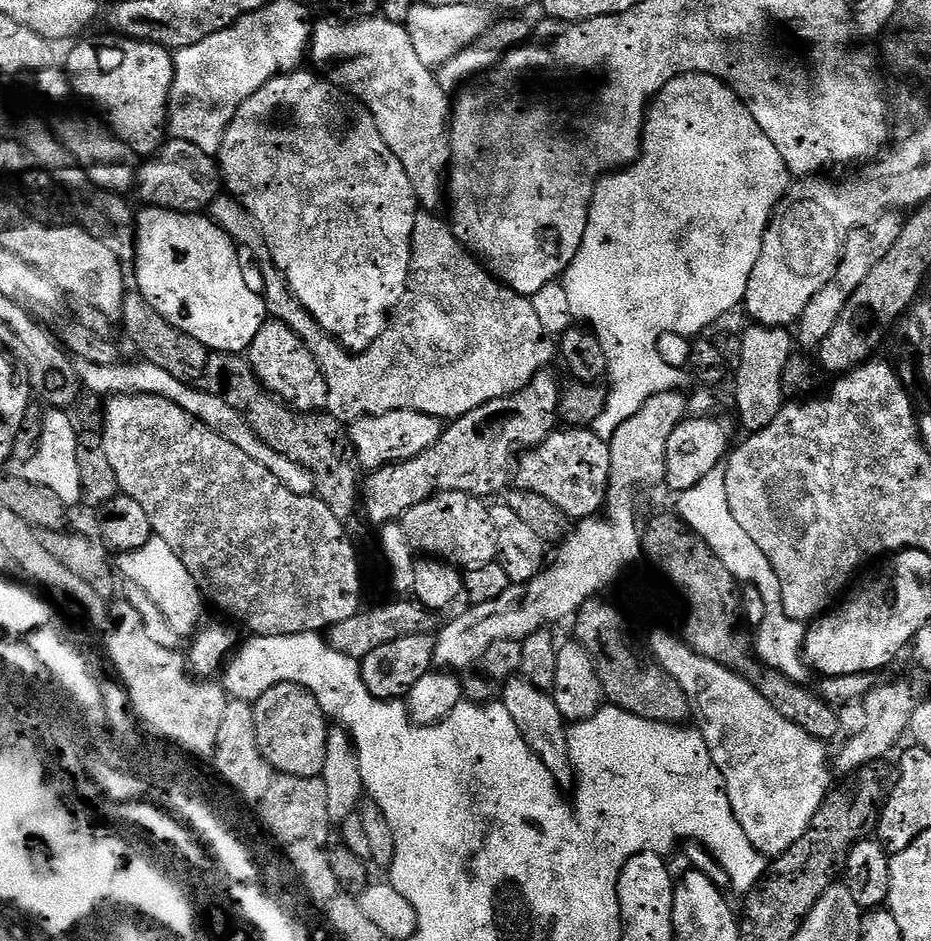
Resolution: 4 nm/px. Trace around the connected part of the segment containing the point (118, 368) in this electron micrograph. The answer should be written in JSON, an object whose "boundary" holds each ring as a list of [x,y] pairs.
{"boundary":[[[141,359],[140,364],[124,363],[117,362],[112,366],[98,366],[94,362],[85,360],[75,361],[81,385],[87,391],[89,388],[94,395],[111,398],[117,394],[137,392],[166,398],[170,402],[182,406],[182,410],[186,410],[186,414],[198,418],[210,430],[214,430],[222,438],[226,438],[226,442],[234,442],[234,446],[238,446],[238,450],[250,454],[250,458],[254,458],[254,462],[262,462],[262,466],[266,466],[266,470],[270,470],[270,474],[274,474],[274,478],[278,478],[287,488],[294,490],[294,494],[311,496],[315,493],[316,487],[312,473],[306,471],[302,466],[298,466],[298,462],[290,462],[290,458],[278,454],[278,450],[270,450],[270,446],[266,446],[266,442],[262,442],[262,438],[258,438],[258,434],[254,434],[247,418],[238,410],[234,410],[234,406],[222,402],[222,398],[214,398],[214,394],[206,394],[202,390],[194,390],[194,386],[186,386],[186,382],[178,382],[178,378],[173,378],[167,370],[161,370],[146,359]]]}

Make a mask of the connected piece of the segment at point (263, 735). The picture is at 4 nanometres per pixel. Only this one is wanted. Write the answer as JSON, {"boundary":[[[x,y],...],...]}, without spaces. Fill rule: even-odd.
{"boundary":[[[275,684],[266,690],[255,701],[256,741],[268,765],[281,776],[297,776],[298,778],[323,777],[326,766],[326,750],[328,749],[329,717],[325,716],[322,706],[316,701],[316,695],[300,684]]]}

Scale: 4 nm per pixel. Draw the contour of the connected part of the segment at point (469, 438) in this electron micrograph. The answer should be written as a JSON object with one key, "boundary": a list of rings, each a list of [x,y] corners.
{"boundary":[[[552,370],[539,372],[522,390],[506,398],[491,399],[490,402],[476,407],[469,414],[451,421],[441,431],[438,442],[415,456],[414,459],[404,460],[402,463],[388,464],[386,467],[373,469],[362,482],[361,507],[365,519],[375,526],[383,526],[399,521],[405,513],[414,506],[429,500],[438,493],[468,493],[471,496],[489,498],[511,485],[515,477],[516,465],[524,453],[532,451],[541,444],[546,437],[551,436],[559,425],[560,400],[562,383]]]}

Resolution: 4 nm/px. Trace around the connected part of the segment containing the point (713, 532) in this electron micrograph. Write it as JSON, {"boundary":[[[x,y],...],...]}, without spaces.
{"boundary":[[[723,467],[710,470],[710,474],[706,474],[706,478],[702,478],[702,482],[698,482],[698,486],[679,493],[678,500],[680,500],[680,509],[678,509],[680,519],[708,545],[708,549],[730,569],[737,581],[752,580],[753,586],[762,595],[768,596],[765,598],[764,604],[766,607],[772,608],[772,613],[765,618],[764,625],[761,626],[760,633],[756,636],[756,652],[760,655],[761,662],[766,667],[781,672],[784,675],[781,677],[785,681],[799,681],[800,671],[805,671],[806,668],[805,661],[798,658],[804,650],[805,625],[799,620],[791,620],[784,613],[784,603],[780,597],[782,586],[778,582],[778,574],[774,574],[774,566],[770,566],[766,554],[762,554],[762,550],[758,550],[754,538],[750,538],[750,534],[746,534],[746,530],[742,530],[742,526],[738,526],[734,514],[730,514],[730,502],[726,498],[726,478]]]}

